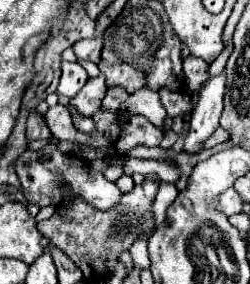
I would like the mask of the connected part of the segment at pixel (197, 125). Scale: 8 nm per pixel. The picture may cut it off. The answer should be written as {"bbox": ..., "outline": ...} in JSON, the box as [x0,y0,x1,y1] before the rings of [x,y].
{"bbox":[183,74,225,154],"outline":[[[225,74],[211,78],[201,90],[201,98],[197,108],[193,110],[189,132],[183,144],[185,154],[201,152],[205,140],[217,130],[223,112],[223,90],[225,90]]]}

